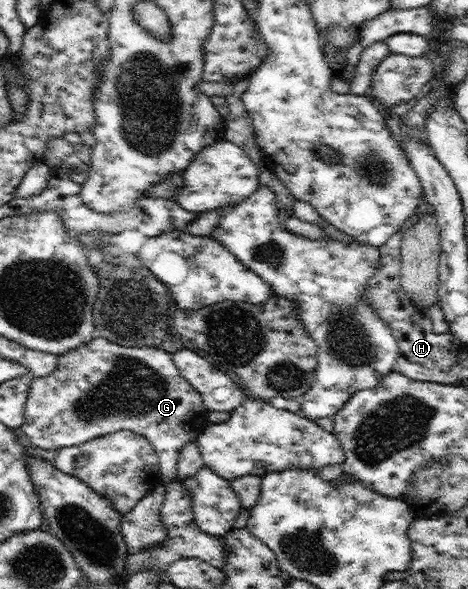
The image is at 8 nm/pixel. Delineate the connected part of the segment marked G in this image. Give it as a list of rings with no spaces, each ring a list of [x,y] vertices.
[[[99,334],[77,349],[58,355],[57,367],[50,375],[32,378],[24,412],[21,430],[35,446],[56,452],[119,430],[130,430],[144,436],[158,455],[161,483],[165,485],[178,477],[177,466],[184,445],[196,441],[209,423],[203,399],[187,379],[181,377],[171,353],[149,346],[123,347]]]

